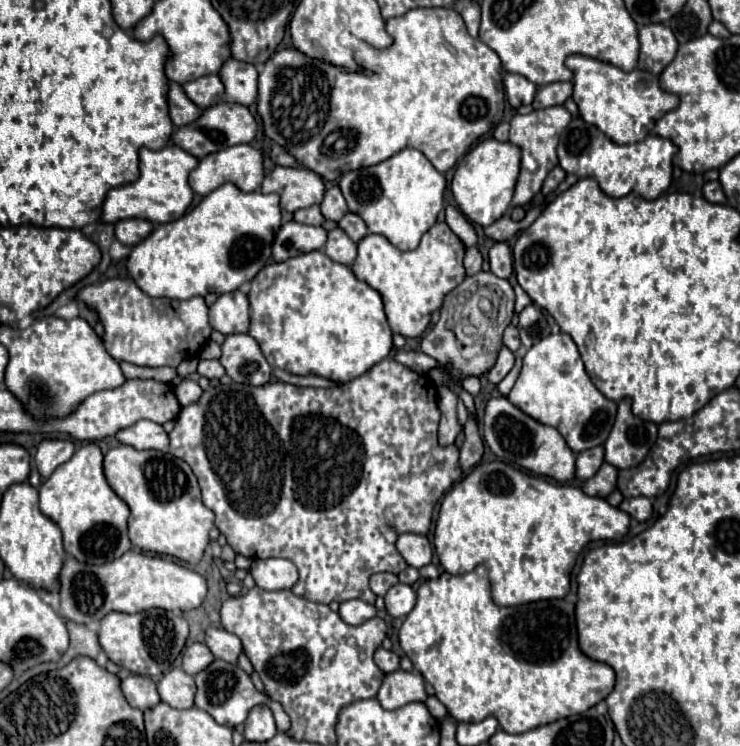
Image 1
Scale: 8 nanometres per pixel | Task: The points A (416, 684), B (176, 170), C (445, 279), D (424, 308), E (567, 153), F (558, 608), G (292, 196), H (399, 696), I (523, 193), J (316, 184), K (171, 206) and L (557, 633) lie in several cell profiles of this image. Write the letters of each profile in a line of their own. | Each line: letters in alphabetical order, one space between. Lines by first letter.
A H
B K
C D
E
F L
G J
I

